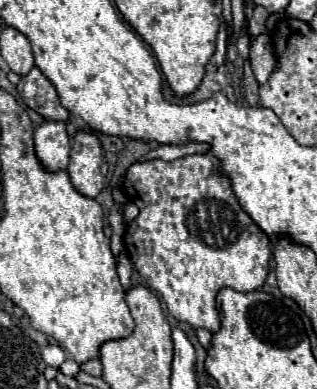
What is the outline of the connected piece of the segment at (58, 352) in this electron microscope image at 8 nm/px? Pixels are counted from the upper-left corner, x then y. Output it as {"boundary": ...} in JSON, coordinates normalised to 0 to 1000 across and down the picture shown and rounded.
{"boundary":[[[145,889],[139,900],[132,900],[132,920],[139,920],[139,931],[151,936],[151,941],[170,941],[170,946],[183,946],[202,925],[208,925],[208,910],[202,910],[202,900],[189,895],[189,889]]]}

